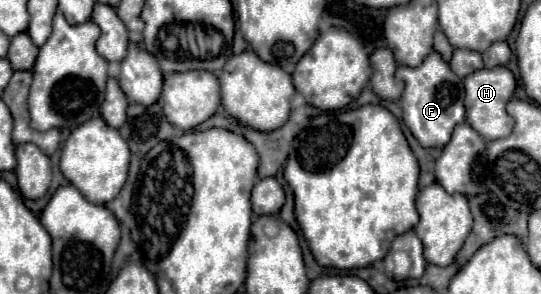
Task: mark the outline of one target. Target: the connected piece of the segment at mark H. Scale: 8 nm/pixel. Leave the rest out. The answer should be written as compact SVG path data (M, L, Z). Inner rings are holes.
M482 68L472 72L470 76L466 76L464 80L464 108L466 108L466 122L476 128L476 132L480 132L480 136L484 136L484 140L496 140L496 138L504 138L512 132L514 128L514 120L508 116L506 112L506 104L512 98L516 88L516 80L514 74L506 68Z

